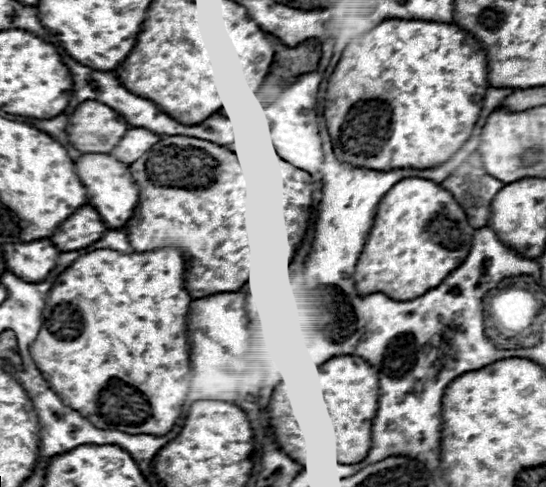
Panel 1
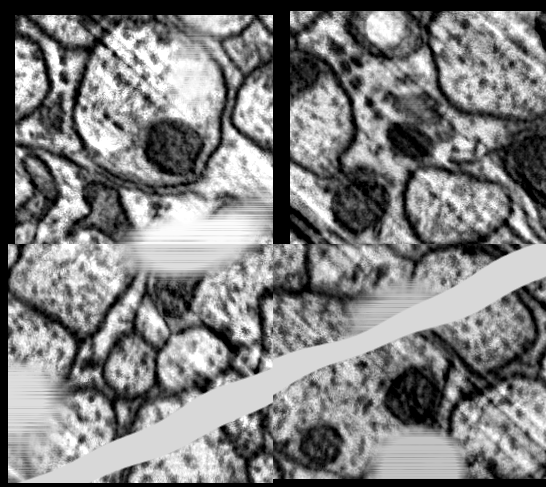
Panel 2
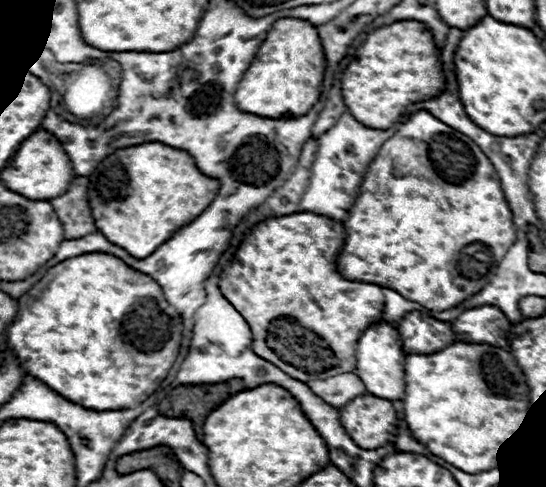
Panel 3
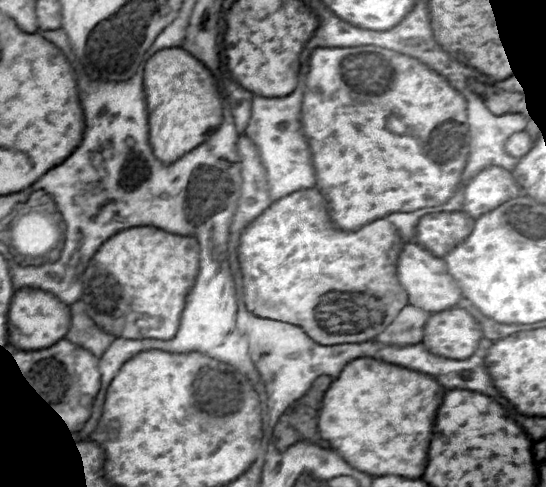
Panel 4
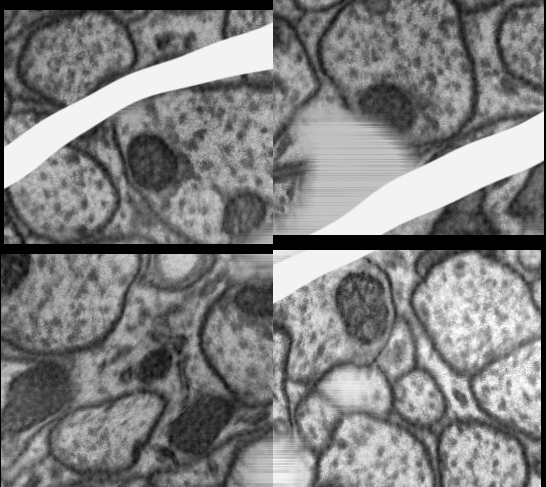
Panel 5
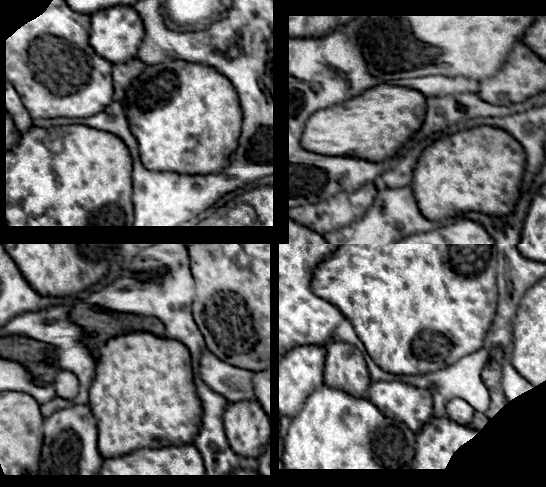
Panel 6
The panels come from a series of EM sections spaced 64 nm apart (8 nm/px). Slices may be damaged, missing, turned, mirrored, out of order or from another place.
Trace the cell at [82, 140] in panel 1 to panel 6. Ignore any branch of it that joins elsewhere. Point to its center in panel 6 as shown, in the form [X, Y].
[247, 427]

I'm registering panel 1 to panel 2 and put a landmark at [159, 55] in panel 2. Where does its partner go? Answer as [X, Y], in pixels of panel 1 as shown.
[457, 94]

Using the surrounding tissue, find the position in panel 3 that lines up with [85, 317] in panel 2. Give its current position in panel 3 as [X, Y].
[312, 450]

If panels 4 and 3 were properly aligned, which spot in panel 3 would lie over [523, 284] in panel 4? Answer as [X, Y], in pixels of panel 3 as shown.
[453, 422]

